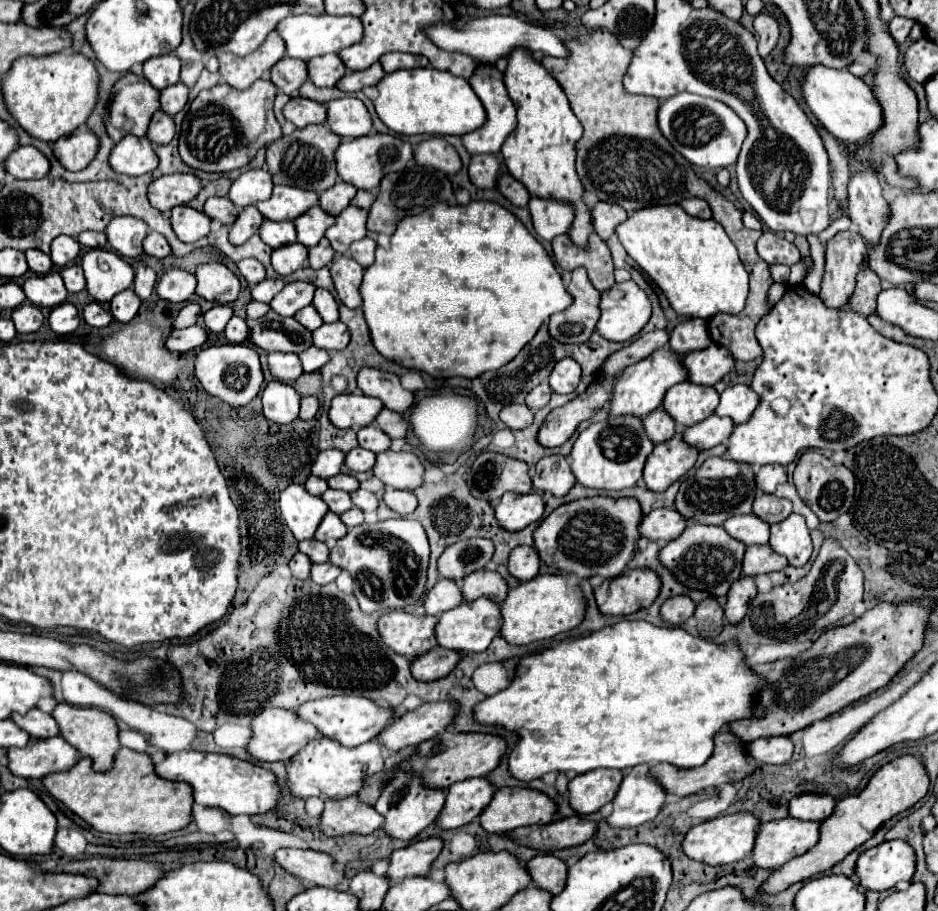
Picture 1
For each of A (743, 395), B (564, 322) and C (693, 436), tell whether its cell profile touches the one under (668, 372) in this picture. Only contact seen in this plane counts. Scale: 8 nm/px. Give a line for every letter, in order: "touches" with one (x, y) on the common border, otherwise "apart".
A: apart
B: apart
C: apart

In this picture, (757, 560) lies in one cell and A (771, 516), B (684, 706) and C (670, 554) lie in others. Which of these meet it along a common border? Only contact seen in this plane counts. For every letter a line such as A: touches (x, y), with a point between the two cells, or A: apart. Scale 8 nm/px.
A: apart
B: apart
C: touches (742, 561)

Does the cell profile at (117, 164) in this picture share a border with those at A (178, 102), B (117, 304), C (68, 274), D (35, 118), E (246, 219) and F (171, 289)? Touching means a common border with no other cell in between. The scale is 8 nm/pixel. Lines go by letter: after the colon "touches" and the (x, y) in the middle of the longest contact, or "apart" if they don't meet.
A: apart
B: apart
C: apart
D: apart
E: apart
F: apart

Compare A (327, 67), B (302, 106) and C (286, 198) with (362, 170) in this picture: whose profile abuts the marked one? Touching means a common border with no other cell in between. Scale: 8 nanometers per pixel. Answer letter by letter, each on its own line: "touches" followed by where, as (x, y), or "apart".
A: apart
B: apart
C: apart

